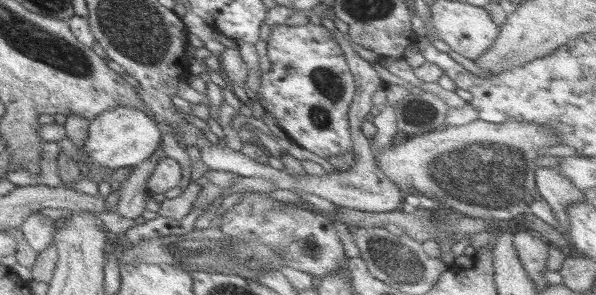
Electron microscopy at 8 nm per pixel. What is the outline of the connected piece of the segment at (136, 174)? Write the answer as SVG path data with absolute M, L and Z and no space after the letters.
M152 155L148 156L146 160L132 166L128 177L120 182L120 197L114 206L114 211L120 218L133 220L145 209L144 200L150 195L145 188L145 182L157 162Z

